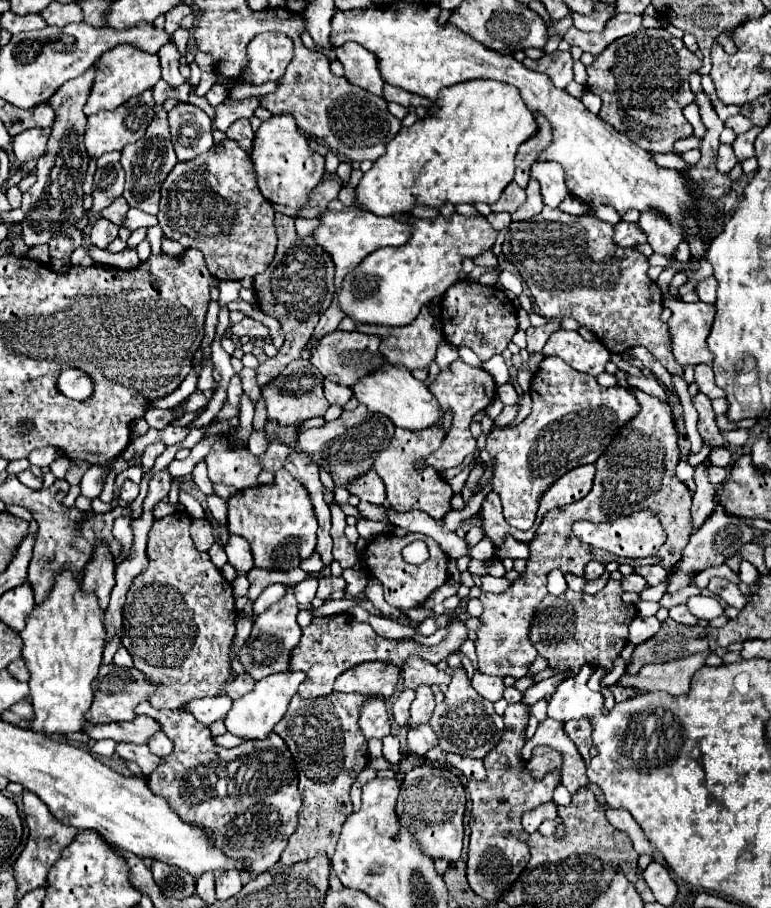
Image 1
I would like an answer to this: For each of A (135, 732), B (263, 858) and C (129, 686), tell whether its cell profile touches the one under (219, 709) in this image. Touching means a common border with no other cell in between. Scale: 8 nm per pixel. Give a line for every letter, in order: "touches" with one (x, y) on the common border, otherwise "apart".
A: apart
B: touches (195, 717)
C: apart

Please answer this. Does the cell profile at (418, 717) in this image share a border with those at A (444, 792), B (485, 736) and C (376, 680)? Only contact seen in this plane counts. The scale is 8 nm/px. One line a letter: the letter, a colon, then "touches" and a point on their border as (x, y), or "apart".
A: apart
B: touches (432, 712)
C: apart

